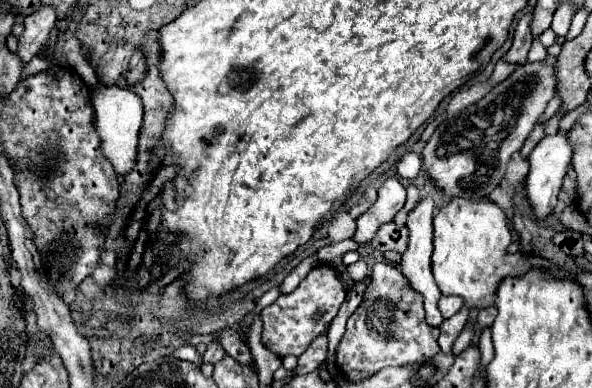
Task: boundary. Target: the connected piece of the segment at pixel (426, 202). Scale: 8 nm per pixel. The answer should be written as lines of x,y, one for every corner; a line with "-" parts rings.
431,196
421,198
421,202
409,212
407,222
405,222
405,226
409,230
409,250
403,254
401,272
409,280
411,288
415,288
417,292
423,294
423,298
425,298
423,304
425,304
425,312
427,312
427,324
441,326
443,316
441,316
441,312
437,308
437,302
439,302
439,298
443,294
437,288
437,282
435,282
433,270
431,270
431,254
433,254
433,224
431,224
431,220
433,220
433,216
435,216
435,202
433,202

